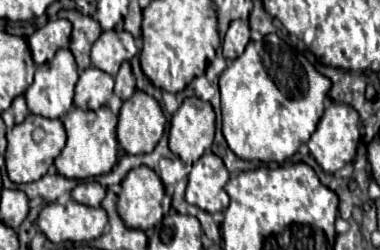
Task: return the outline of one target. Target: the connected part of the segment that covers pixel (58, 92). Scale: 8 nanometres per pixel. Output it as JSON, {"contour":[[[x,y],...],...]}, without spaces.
{"contour":[[[60,48],[50,62],[38,66],[34,82],[24,92],[28,110],[44,118],[62,118],[72,108],[76,82],[76,60],[68,48]]]}

